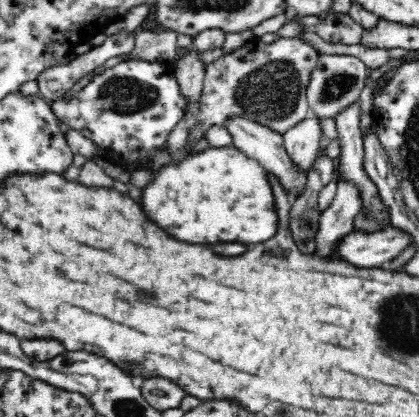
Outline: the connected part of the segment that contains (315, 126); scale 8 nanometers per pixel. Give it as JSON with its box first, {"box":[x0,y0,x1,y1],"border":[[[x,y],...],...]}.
{"box":[282,115,323,171],"border":[[[310,115],[282,135],[287,155],[291,157],[293,165],[303,171],[309,170],[318,158],[323,136],[317,117]]]}

